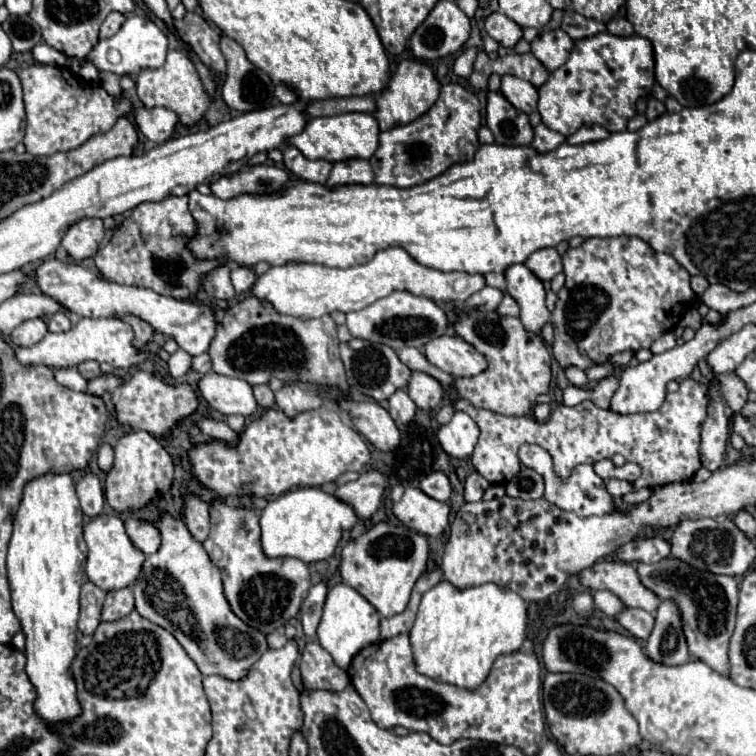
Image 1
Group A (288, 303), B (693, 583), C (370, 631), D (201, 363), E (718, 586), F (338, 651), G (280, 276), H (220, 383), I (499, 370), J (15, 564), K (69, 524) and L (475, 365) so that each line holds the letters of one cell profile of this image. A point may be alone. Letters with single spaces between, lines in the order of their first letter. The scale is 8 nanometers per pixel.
A G
B E
C F
D
H
I
J K
L

